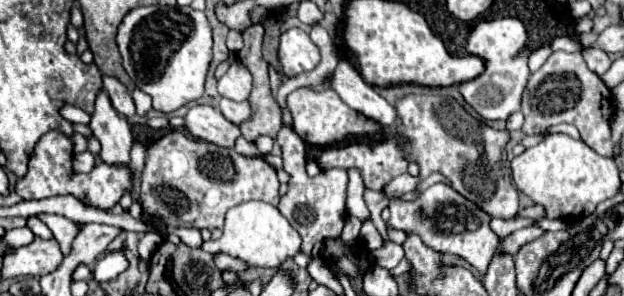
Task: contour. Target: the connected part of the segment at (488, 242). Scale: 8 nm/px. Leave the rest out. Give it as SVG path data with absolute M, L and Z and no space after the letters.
M444 182L430 186L424 194L420 194L416 200L400 200L390 198L390 218L386 220L388 230L402 230L406 234L416 234L422 238L422 242L440 252L440 254L456 254L470 262L478 272L486 272L500 238L490 228L490 214L480 210L474 202L460 196L454 188L446 186Z

